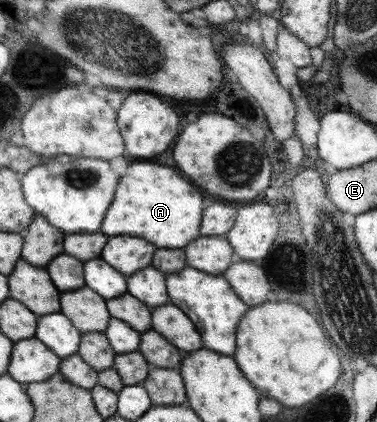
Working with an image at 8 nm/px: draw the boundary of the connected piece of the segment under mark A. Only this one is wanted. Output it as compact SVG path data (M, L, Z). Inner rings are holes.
M135 162L127 168L125 176L121 176L121 186L117 186L117 202L113 202L113 210L105 214L105 226L101 226L101 232L109 236L127 234L149 238L149 242L157 248L183 248L199 236L201 210L201 194L175 170L159 164Z

